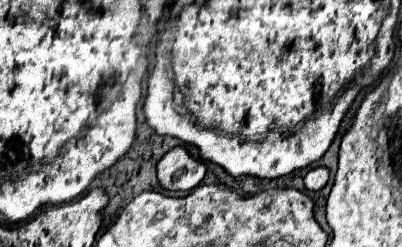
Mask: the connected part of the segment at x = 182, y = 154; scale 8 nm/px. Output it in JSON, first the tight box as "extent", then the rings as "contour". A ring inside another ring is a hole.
{"extent":[157,146,207,192],"contour":[[[183,146],[169,150],[157,164],[157,176],[163,188],[189,192],[193,190],[205,176],[207,166],[193,158]]]}

